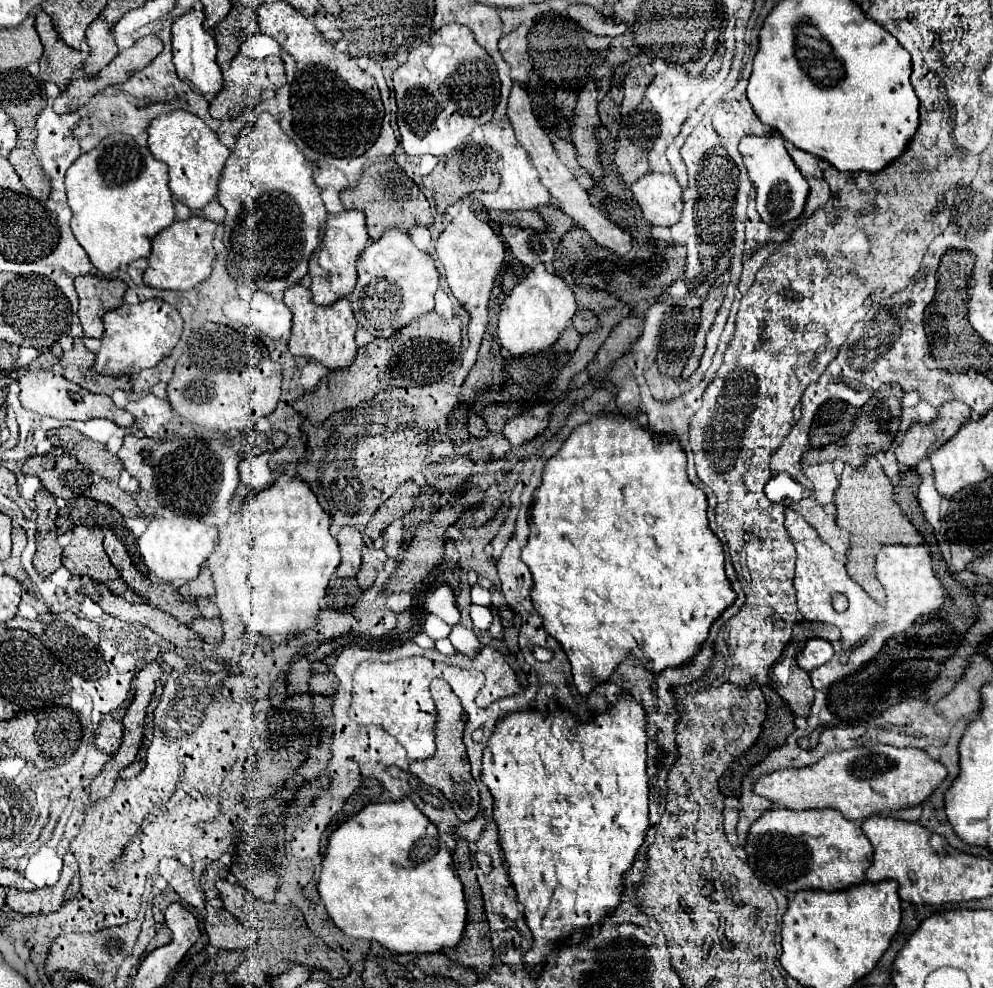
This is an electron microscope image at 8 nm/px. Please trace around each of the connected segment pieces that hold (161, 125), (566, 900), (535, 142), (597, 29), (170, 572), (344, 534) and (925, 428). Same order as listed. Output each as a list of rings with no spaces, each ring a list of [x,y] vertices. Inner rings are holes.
[[[168,112],[154,118],[148,126],[148,148],[156,160],[168,164],[172,196],[192,210],[204,208],[218,188],[218,178],[230,150],[218,140],[218,136],[194,114]]]
[[[620,694],[616,704],[610,706],[608,710],[600,712],[588,722],[580,722],[572,712],[568,710],[552,710],[542,714],[540,710],[524,710],[524,712],[510,712],[502,716],[496,722],[496,728],[488,740],[488,746],[484,750],[484,760],[482,760],[482,782],[488,786],[492,798],[494,798],[494,822],[498,824],[500,830],[500,846],[504,850],[504,860],[506,868],[512,880],[512,886],[518,894],[518,902],[524,906],[524,916],[526,924],[532,930],[534,944],[532,948],[524,954],[524,964],[526,966],[536,966],[546,960],[550,950],[556,946],[556,942],[564,940],[570,936],[570,932],[578,928],[588,928],[600,922],[602,916],[612,912],[620,904],[620,894],[622,894],[622,874],[632,866],[634,854],[640,848],[646,828],[648,828],[648,776],[646,776],[646,716],[644,716],[644,706],[628,696]]]
[[[512,84],[512,92],[510,92],[510,100],[508,100],[508,118],[514,126],[514,132],[516,132],[516,138],[520,142],[520,146],[528,152],[534,168],[538,170],[538,176],[540,176],[540,182],[548,188],[550,196],[558,200],[558,206],[564,214],[568,214],[578,226],[582,226],[600,246],[604,248],[612,248],[614,252],[618,252],[620,256],[626,256],[630,250],[632,250],[632,236],[622,230],[620,226],[616,226],[614,222],[610,222],[604,214],[600,214],[598,208],[594,208],[590,204],[590,198],[588,198],[588,192],[576,182],[572,170],[568,170],[556,156],[552,144],[550,144],[550,138],[548,134],[538,126],[538,120],[536,116],[532,114],[532,106],[530,106],[530,98],[526,94],[526,90],[522,88],[522,84]]]
[[[570,4],[568,16],[578,22],[584,30],[598,36],[620,36],[626,30],[626,24],[614,24],[612,18],[600,14],[588,4]]]
[[[184,516],[156,518],[138,538],[138,552],[142,554],[148,570],[158,578],[196,578],[202,562],[214,552],[216,538],[216,528],[200,520],[190,520]]]
[[[344,526],[338,532],[336,540],[340,544],[340,554],[342,554],[342,562],[336,568],[336,576],[340,576],[340,578],[356,576],[360,570],[360,550],[364,548],[360,530],[354,526]]]
[[[938,410],[938,418],[930,424],[912,424],[902,442],[896,444],[896,458],[902,470],[916,468],[916,464],[926,458],[932,450],[940,448],[954,434],[946,434],[946,420],[942,420],[942,412]]]

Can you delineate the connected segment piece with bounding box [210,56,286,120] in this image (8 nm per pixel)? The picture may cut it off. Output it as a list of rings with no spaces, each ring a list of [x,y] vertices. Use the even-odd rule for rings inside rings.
[[[268,56],[264,60],[250,60],[248,68],[236,68],[236,70],[226,68],[226,70],[228,70],[228,74],[224,74],[223,71],[222,90],[210,102],[210,114],[212,114],[212,118],[218,118],[218,120],[238,116],[242,110],[256,106],[260,102],[260,94],[264,90],[278,90],[282,84],[286,84],[284,62],[280,56]]]

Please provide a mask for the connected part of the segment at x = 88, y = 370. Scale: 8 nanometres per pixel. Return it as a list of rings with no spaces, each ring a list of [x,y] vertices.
[[[80,338],[74,340],[74,348],[64,352],[60,358],[60,366],[64,368],[64,378],[70,382],[94,392],[112,396],[114,390],[132,390],[132,382],[128,376],[102,376],[92,368],[92,352],[82,344]]]

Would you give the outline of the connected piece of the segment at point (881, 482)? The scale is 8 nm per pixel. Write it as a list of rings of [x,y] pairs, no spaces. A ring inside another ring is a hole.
[[[868,456],[860,468],[852,468],[850,464],[844,466],[840,476],[840,484],[834,494],[836,502],[836,524],[850,534],[850,550],[848,550],[848,576],[858,582],[876,602],[884,602],[882,584],[878,584],[874,572],[874,554],[880,544],[920,544],[922,536],[912,526],[912,522],[902,514],[898,504],[892,500],[892,482],[884,474],[882,466],[874,456]]]

